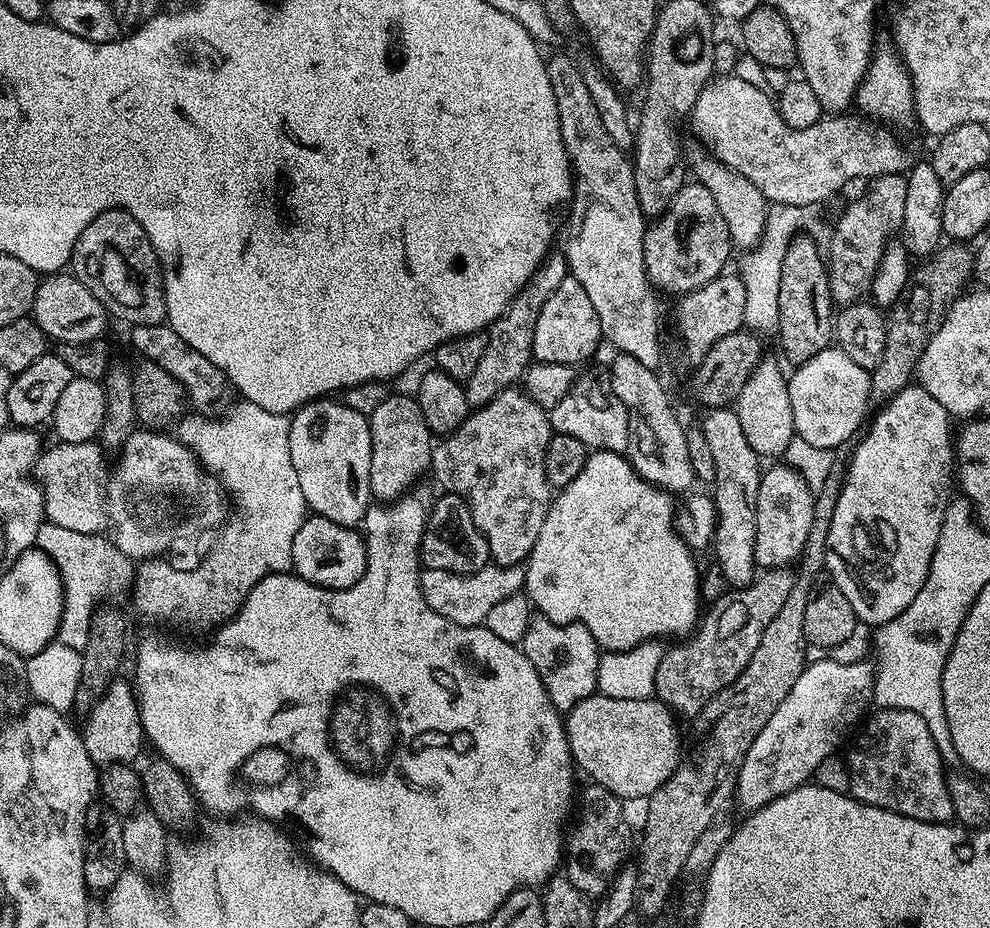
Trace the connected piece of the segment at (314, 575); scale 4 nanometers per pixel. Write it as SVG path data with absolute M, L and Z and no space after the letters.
M315 514L309 515L302 522L298 534L294 534L291 567L294 569L295 575L323 588L338 589L354 586L358 582L358 578L362 578L368 561L366 540L363 540L358 533L359 531L356 528L347 528L338 522L330 522L330 518L322 518Z

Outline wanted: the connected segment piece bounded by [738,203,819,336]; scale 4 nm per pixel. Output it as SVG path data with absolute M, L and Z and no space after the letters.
M771 203L767 212L767 224L762 238L748 251L740 262L738 275L746 289L744 328L755 331L757 335L772 335L778 330L778 293L781 286L781 268L789 243L801 232L809 231L818 218L819 209L811 206L796 206Z

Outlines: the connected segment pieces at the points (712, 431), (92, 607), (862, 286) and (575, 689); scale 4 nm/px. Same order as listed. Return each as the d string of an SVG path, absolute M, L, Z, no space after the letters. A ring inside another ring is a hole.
M731 407L726 408L709 408L703 413L705 416L698 421L698 427L700 428L702 434L705 435L707 445L710 446L711 457L714 458L714 490L711 489L710 495L712 501L716 504L716 529L712 535L712 543L710 545L710 552L716 555L716 564L720 567L719 575L722 577L724 575L724 580L728 583L727 587L729 589L735 590L738 588L747 588L753 580L756 579L758 575L758 565L756 559L754 558L754 538L758 535L758 522L756 521L756 498L758 496L758 486L760 485L760 473L762 471L762 460L750 446L749 442L746 442L745 431L742 430L742 425L739 421L738 414Z
M48 521L40 524L35 545L55 562L63 584L63 610L57 641L83 651L89 641L94 615L101 605L99 602L105 597L125 597L131 591L135 580L135 563L121 551L112 548L103 535L63 529Z
M907 175L877 176L873 179L864 196L860 196L840 216L832 241L826 244L826 263L832 299L837 305L857 303L869 295L872 279L880 265L880 259L890 238L904 227L906 214Z
M536 614L533 615L530 626L526 630L526 638L522 647L526 658L530 658L530 663L534 665L534 670L538 670L538 678L542 678L542 686L546 686L546 694L557 712L566 714L574 706L578 706L578 702L597 695L598 662L602 649L597 644L594 634L590 634L590 630L586 630L586 626L550 622L550 618Z

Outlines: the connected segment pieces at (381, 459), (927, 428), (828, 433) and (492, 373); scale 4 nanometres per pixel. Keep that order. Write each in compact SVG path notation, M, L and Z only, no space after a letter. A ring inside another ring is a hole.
M388 394L368 416L370 430L370 490L380 502L391 502L405 495L423 472L432 466L434 433L426 426L422 410L411 395Z
M907 386L889 400L892 401L876 417L874 417L875 415L871 417L871 420L873 419L872 425L870 425L870 420L867 425L867 428L869 427L868 433L866 433L866 428L863 435L859 437L859 440L861 439L860 445L855 445L851 449L851 459L848 462L844 485L838 496L838 504L835 507L834 518L831 519L830 530L826 539L827 575L832 575L829 576L831 583L836 584L838 590L842 590L842 594L846 594L850 606L854 606L857 621L864 626L879 626L898 618L898 614L902 614L902 610L906 610L906 606L910 606L910 602L914 602L918 590L922 590L922 582L926 582L926 574L930 570L930 562L936 549L938 534L942 530L944 511L948 509L950 499L948 491L954 488L954 428L952 432L951 422L953 423L953 421L950 419L950 413L942 406L942 402L938 402L938 398L934 398L926 389L919 386Z
M829 346L793 372L796 373L787 377L787 385L795 435L810 442L810 446L829 450L847 445L851 436L855 437L861 431L869 415L868 398L873 395L869 369L858 366L858 362L850 362L841 348Z
M550 254L540 264L540 268L528 279L528 285L510 302L507 310L487 329L486 354L478 362L474 374L464 384L464 393L469 409L475 410L489 404L502 390L519 385L523 381L528 365L533 363L534 326L538 326L538 314L542 306L554 295L554 290L562 286L569 276L568 261L563 255Z

